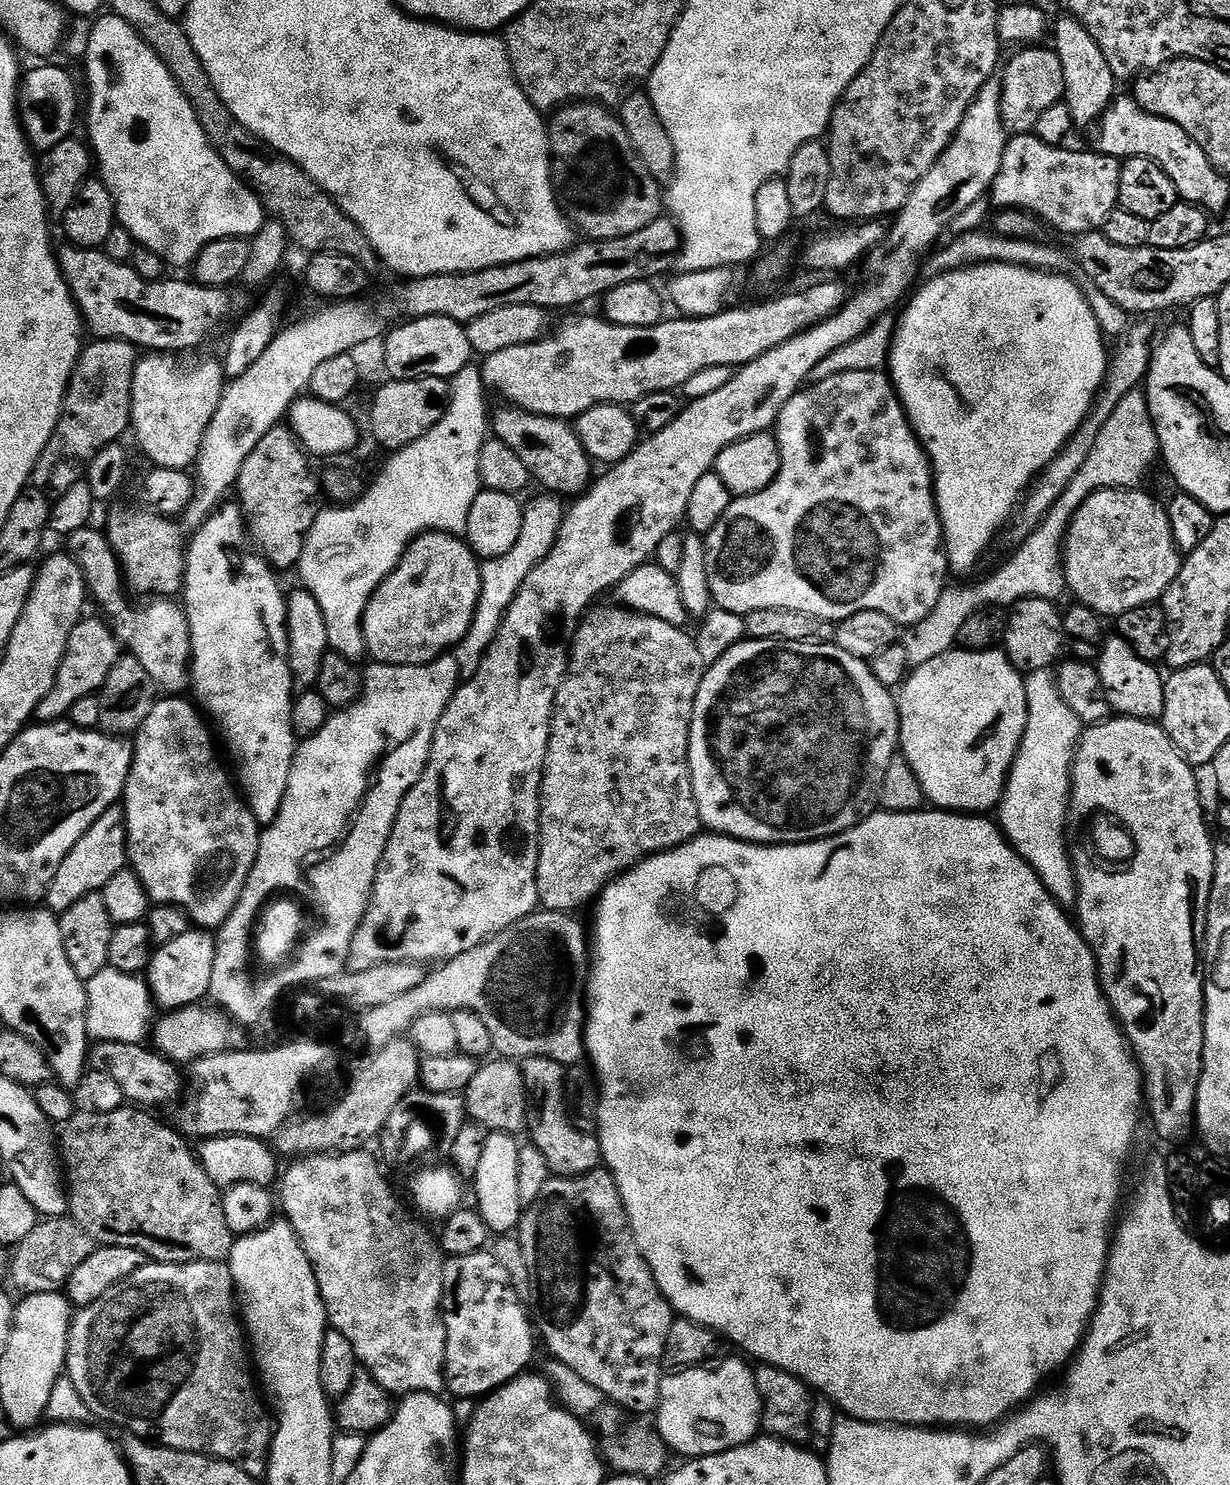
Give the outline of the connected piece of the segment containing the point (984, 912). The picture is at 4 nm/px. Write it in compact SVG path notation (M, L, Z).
M877 810L850 830L828 836L825 840L812 840L808 844L745 844L733 836L701 834L671 848L669 852L649 856L624 875L616 877L600 893L595 908L596 921L590 924L594 939L590 944L584 1025L586 1056L589 1061L592 1059L591 1071L598 1085L595 1135L600 1137L603 1167L611 1172L618 1186L628 1215L628 1227L632 1229L638 1250L677 1317L712 1329L727 1343L729 1340L737 1344L745 1352L741 1353L753 1361L794 1374L809 1389L835 1405L845 1417L864 1420L867 1424L988 1430L1007 1420L1013 1412L1033 1399L1038 1392L1036 1387L1051 1372L1059 1368L1067 1369L1071 1365L1100 1302L1100 1287L1104 1285L1108 1249L1112 1247L1114 1221L1118 1216L1116 1207L1120 1204L1120 1191L1124 1188L1124 1167L1132 1156L1136 1131L1140 1128L1140 1112L1142 1116L1146 1104L1144 1077L1120 1021L1112 1013L1110 1002L1100 985L1100 972L1096 968L1096 956L1091 946L1084 941L1073 917L1064 913L1067 911L1049 894L1046 886L1042 886L1038 874L1034 874L1032 867L1012 849L993 821L991 824L980 814L943 810Z

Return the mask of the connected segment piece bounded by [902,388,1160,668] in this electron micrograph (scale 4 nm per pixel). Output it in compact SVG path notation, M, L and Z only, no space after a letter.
M1143 389L1130 391L1118 402L1114 413L1106 420L1106 425L1102 426L1085 465L1078 470L1065 493L1047 512L1046 518L1020 542L1014 556L982 582L968 586L949 584L930 614L922 622L907 629L902 643L909 667L924 665L951 651L959 641L963 623L983 608L1011 608L1018 601L1030 597L1059 601L1058 598L1067 591L1063 563L1064 538L1069 522L1081 508L1082 502L1102 489L1139 489L1155 460L1157 463L1159 453L1160 440L1153 419L1150 418L1148 397Z

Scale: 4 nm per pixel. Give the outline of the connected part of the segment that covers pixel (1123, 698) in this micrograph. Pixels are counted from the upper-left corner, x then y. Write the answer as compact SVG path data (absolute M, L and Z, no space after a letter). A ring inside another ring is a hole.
M1115 634L1109 635L1104 641L1100 651L1099 660L1095 661L1098 674L1102 678L1102 690L1106 690L1106 702L1110 702L1113 713L1117 717L1129 716L1131 720L1159 721L1164 714L1164 681L1165 677L1160 676L1160 668L1157 665L1146 662L1134 654L1134 650L1128 642Z

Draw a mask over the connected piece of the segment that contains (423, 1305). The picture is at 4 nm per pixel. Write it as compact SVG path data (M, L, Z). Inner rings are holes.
M368 1150L305 1156L289 1164L292 1165L285 1172L283 1169L282 1179L278 1184L278 1189L280 1188L278 1200L282 1205L283 1215L288 1223L291 1224L296 1237L300 1240L302 1250L306 1250L306 1258L310 1258L310 1266L314 1270L314 1278L320 1287L324 1309L328 1312L329 1325L338 1334L344 1335L349 1340L350 1346L354 1346L354 1354L356 1355L359 1367L372 1375L378 1382L378 1386L382 1386L384 1391L393 1397L405 1398L414 1396L417 1393L443 1393L446 1388L444 1383L446 1326L442 1319L440 1303L444 1297L444 1261L446 1257L444 1251L440 1249L439 1239L434 1235L433 1229L431 1232L427 1228L429 1225L423 1219L418 1218L417 1213L410 1210L407 1203L404 1205L396 1197L396 1192L388 1185L388 1180L384 1177L384 1172L380 1169L379 1162L368 1153Z

